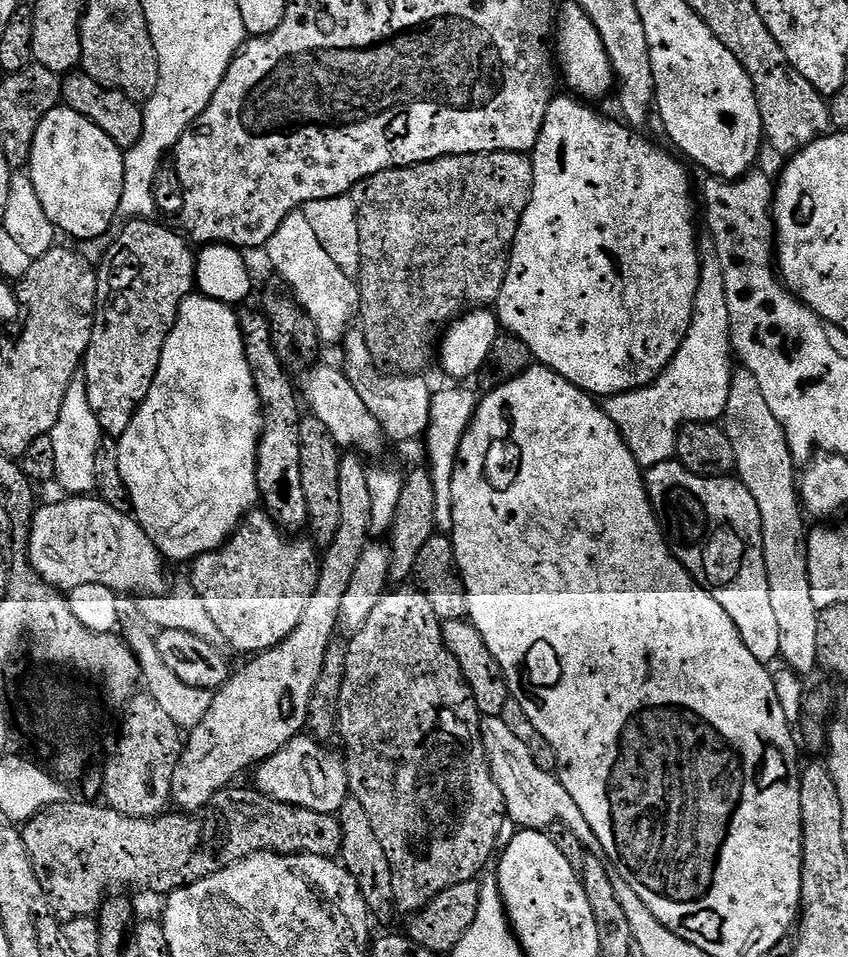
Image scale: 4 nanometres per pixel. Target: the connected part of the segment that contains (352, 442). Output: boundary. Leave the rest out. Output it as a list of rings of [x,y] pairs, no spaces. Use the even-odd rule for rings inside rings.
[[[320,364],[317,368],[310,369],[304,380],[304,388],[302,384],[302,396],[305,401],[308,399],[312,403],[311,415],[326,424],[334,443],[341,449],[355,450],[368,458],[383,450],[386,437],[380,429],[378,418],[374,418],[374,414],[366,410],[366,402],[358,398],[358,390],[354,390],[350,378],[339,367],[331,368],[328,364]]]

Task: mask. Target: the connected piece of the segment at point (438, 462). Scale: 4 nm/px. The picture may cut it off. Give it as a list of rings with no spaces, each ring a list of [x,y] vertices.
[[[452,386],[433,391],[430,418],[428,419],[428,461],[427,467],[434,478],[434,498],[436,499],[436,527],[441,533],[448,534],[452,530],[452,475],[456,469],[456,455],[468,423],[476,413],[477,393],[472,393],[468,386]]]

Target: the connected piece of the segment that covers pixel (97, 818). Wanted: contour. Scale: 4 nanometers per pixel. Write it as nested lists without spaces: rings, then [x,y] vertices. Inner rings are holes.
[[[229,786],[214,794],[201,812],[176,816],[164,814],[150,820],[135,820],[118,814],[118,810],[113,808],[99,803],[96,805],[96,802],[55,804],[39,812],[23,825],[22,835],[32,869],[48,896],[53,913],[61,921],[96,916],[111,888],[132,887],[140,892],[157,892],[160,898],[164,898],[170,892],[177,892],[210,874],[218,874],[218,870],[226,870],[226,866],[259,852],[281,852],[283,856],[339,857],[344,831],[335,815],[327,816],[278,802],[252,786],[236,787]]]

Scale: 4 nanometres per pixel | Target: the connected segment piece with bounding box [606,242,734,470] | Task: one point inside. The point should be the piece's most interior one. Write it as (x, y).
(693, 388)

